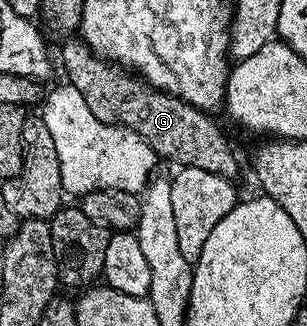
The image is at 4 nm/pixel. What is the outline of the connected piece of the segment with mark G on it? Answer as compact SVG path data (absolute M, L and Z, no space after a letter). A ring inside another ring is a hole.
M69 39L64 42L61 57L65 60L68 84L83 95L83 103L91 107L91 115L108 125L119 125L142 137L158 158L174 161L177 167L199 167L199 171L211 171L220 177L236 178L237 157L229 146L221 129L213 125L208 112L196 109L169 93L154 89L130 70L103 61L95 56L84 41ZM66 44L66 45L65 45Z

